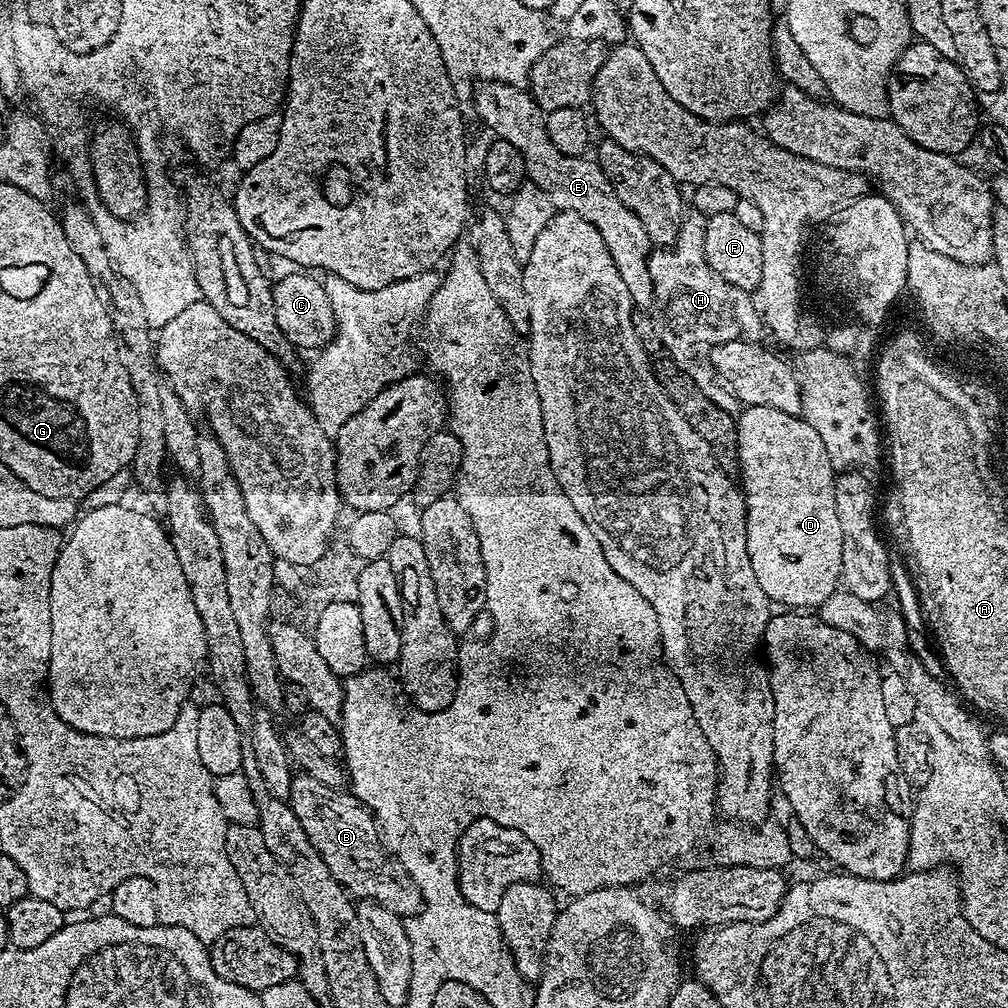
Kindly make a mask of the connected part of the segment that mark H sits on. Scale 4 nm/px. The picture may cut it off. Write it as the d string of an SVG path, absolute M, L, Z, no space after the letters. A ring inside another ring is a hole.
M695 210L689 211L680 221L675 244L670 250L656 250L648 257L650 282L654 282L654 298L650 315L658 338L664 343L664 352L682 370L692 370L696 360L711 357L714 346L722 346L731 340L759 341L762 323L758 310L750 303L749 293L730 286L718 274L710 270L706 262L706 222L708 217Z

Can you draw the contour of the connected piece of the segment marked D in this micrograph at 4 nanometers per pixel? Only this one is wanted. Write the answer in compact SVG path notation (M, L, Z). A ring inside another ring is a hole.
M749 404L736 416L736 459L746 506L746 546L750 554L750 566L754 566L754 574L758 577L758 586L766 590L773 605L784 604L780 606L788 610L819 609L820 604L826 602L826 598L830 598L830 594L838 591L842 584L842 526L838 526L838 510L834 502L837 473L833 469L831 458L826 454L826 446L822 446L818 430L814 430L814 426L810 426L800 416L791 416L770 406Z

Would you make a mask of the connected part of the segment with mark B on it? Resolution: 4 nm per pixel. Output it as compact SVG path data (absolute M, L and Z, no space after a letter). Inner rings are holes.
M296 774L292 777L290 803L298 822L302 822L302 830L306 830L306 838L310 838L314 850L318 850L318 854L322 854L322 862L326 862L326 866L330 866L330 874L334 874L334 878L347 890L349 896L360 902L386 906L386 910L390 910L401 918L411 918L419 913L422 901L418 886L414 886L411 876L388 851L375 816L361 805L351 791L340 786L326 785L323 779L318 777Z

